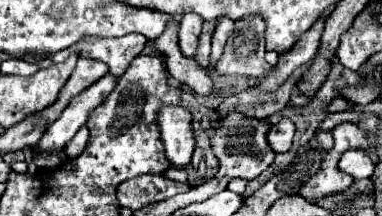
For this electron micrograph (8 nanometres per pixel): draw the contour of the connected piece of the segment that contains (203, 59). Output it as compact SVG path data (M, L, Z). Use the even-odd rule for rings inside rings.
M216 19L204 21L202 35L200 35L200 39L198 39L198 49L196 49L194 61L196 61L200 67L210 67L210 37L212 37L212 27L214 27L214 23L216 23Z

